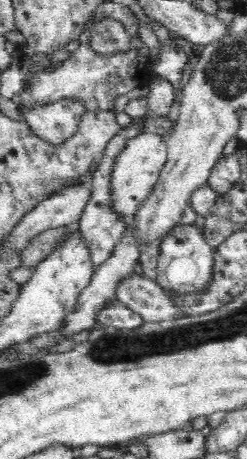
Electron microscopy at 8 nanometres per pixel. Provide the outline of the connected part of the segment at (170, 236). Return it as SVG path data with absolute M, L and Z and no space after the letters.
M176 225L165 235L160 247L155 281L165 291L180 295L193 295L206 290L211 283L214 266L214 250L196 225Z

